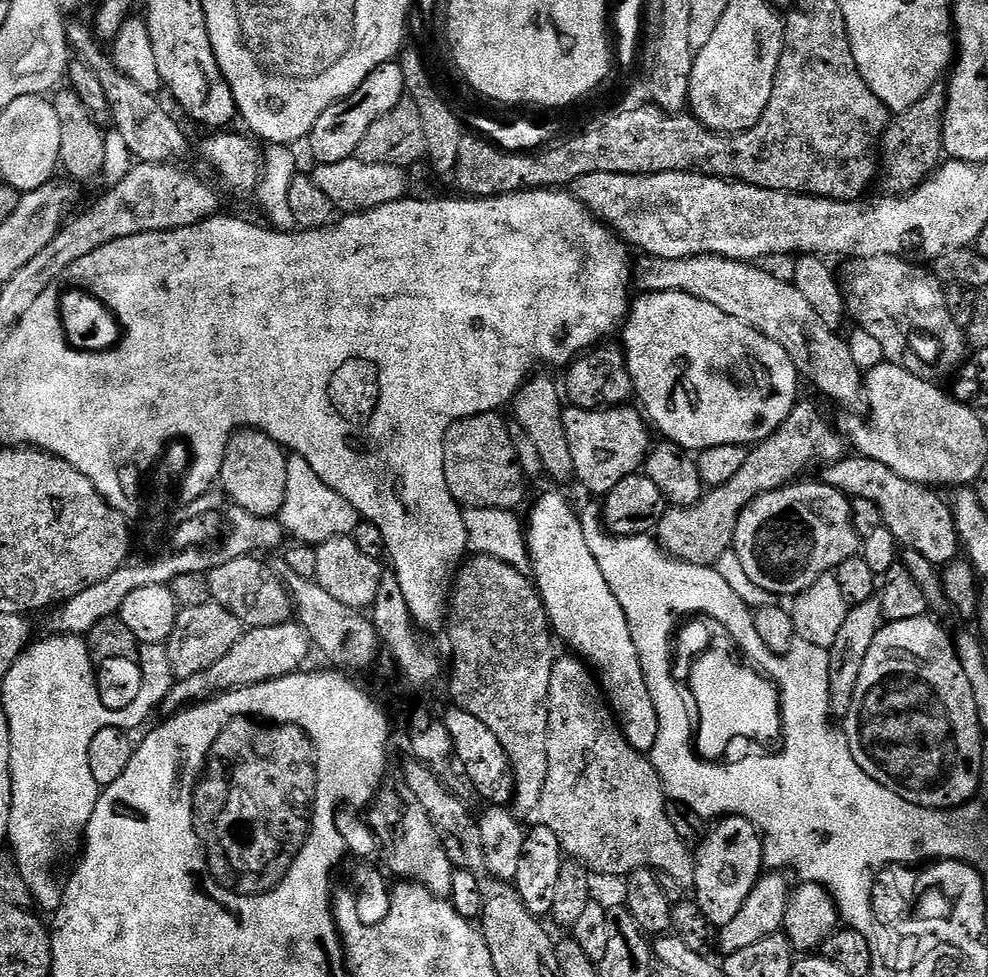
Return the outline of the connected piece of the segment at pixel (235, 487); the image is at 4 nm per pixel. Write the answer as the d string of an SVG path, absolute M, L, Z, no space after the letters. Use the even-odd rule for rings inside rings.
M241 428L228 439L226 454L222 458L222 466L218 477L219 487L232 492L231 503L237 508L246 510L255 516L279 517L282 510L282 502L286 500L286 466L288 456L285 449L278 442L274 442L266 434L262 434L257 428Z

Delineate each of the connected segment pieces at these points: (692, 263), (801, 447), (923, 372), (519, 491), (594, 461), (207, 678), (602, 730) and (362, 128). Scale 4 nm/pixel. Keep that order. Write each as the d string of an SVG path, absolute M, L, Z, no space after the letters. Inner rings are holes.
M641 255L640 261L635 261L634 264L634 284L640 287L641 293L645 292L681 292L682 294L690 294L694 298L702 298L702 302L710 302L710 306L718 306L718 310L722 310L722 314L730 314L730 318L738 318L738 322L746 322L746 326L750 326L754 330L758 330L762 334L766 334L766 338L770 338L770 342L778 342L778 346L782 346L782 350L786 350L786 354L790 354L790 362L794 362L797 373L801 377L804 376L821 392L824 396L829 396L836 404L841 404L844 408L852 408L848 410L860 410L866 404L866 384L862 379L862 370L854 362L853 355L850 354L850 346L847 339L841 335L839 331L830 326L826 326L826 322L822 322L822 318L818 318L818 313L810 306L810 302L806 302L806 298L802 298L802 294L798 294L795 283L784 280L779 280L772 272L767 272L766 269L760 268L764 266L757 266L752 262L745 262L743 260L731 260L730 258L722 258L721 256L691 256L690 258L658 258L657 256Z
M801 399L790 410L786 422L782 422L782 426L778 426L778 430L770 434L767 440L760 441L759 450L749 451L742 470L738 470L738 474L734 474L730 482L722 482L722 486L717 488L708 488L703 500L699 500L694 506L669 507L661 518L660 525L654 529L655 539L675 560L703 568L716 566L722 554L733 547L738 518L753 498L763 492L787 488L789 484L799 481L803 477L800 475L811 464L827 466L844 459L846 440L837 432L828 425L823 410L814 401Z
M875 256L865 260L852 258L845 264L848 265L844 268L844 276L842 272L842 287L844 289L844 303L847 315L851 319L853 316L857 320L855 323L862 330L866 330L870 334L870 338L882 342L882 350L887 363L902 366L923 380L935 381L937 379L936 372L938 375L944 376L948 371L951 373L953 370L959 369L969 359L969 343L965 333L951 317L945 285L941 284L935 272L927 267L924 267L924 269L919 268L916 264L911 264L908 258L904 256ZM920 332L932 339L934 347L940 348L940 361L937 364L932 360L923 360L912 349L912 340L918 339Z
M483 412L454 422L444 439L444 469L450 494L464 508L519 509L524 500L525 474L516 461L516 451L503 415Z
M605 406L589 410L565 407L564 429L566 442L570 442L570 454L574 458L575 479L580 480L581 486L597 498L607 496L614 486L618 486L618 482L622 482L622 478L637 475L643 469L650 447L650 428L645 417L633 408Z
M289 622L286 624L279 624L278 626L262 626L261 628L249 628L247 631L243 633L243 636L241 639L237 642L236 645L230 650L228 654L226 654L225 657L222 657L218 660L218 662L214 663L212 666L210 666L209 669L202 670L201 673L198 674L191 674L191 676L186 677L184 679L177 679L175 683L173 683L172 689L168 691L168 696L164 701L162 701L162 708L163 711L168 711L168 714L175 714L178 712L183 712L185 708L189 706L195 706L201 702L207 702L213 697L215 697L217 694L223 694L225 692L233 691L237 688L249 688L250 686L254 686L255 684L261 684L262 682L270 682L271 680L281 680L283 676L290 676L294 672L301 671L305 667L304 664L308 660L308 652L311 653L313 651L312 646L312 639L308 637L306 634L306 630L304 627L302 627L299 622Z
M567 655L553 663L550 674L548 769L539 823L554 830L561 849L595 875L624 878L639 868L695 869L693 849L678 838L666 814L668 800L652 761L626 742L588 665Z
M399 63L383 64L381 68L373 70L366 82L362 82L362 86L354 90L354 94L330 106L330 110L326 110L322 118L314 122L311 134L306 137L306 145L308 144L309 150L312 151L313 161L316 164L333 164L353 159L358 150L358 142L362 142L366 130L370 130L370 126L374 126L374 122L382 118L382 114L394 110L394 106L398 106L398 102L405 99L405 96Z

